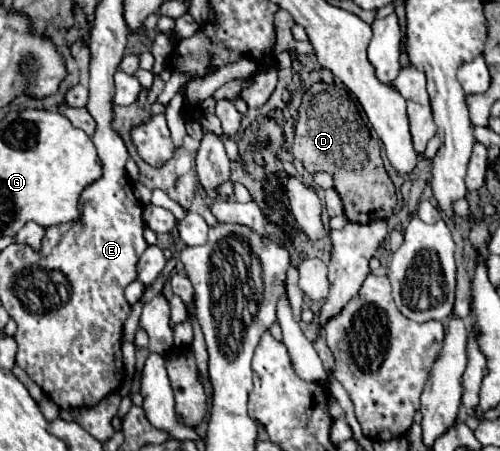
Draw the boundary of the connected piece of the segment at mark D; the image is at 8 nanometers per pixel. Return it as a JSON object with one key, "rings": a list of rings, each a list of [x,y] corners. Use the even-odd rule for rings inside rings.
{"rings":[[[323,81],[313,83],[303,93],[299,119],[295,125],[293,155],[305,165],[309,173],[331,173],[347,219],[355,223],[369,223],[371,219],[391,217],[397,205],[397,193],[383,167],[381,153],[369,151],[369,129],[363,123],[357,105],[349,97],[351,95],[347,89],[327,87]]]}

